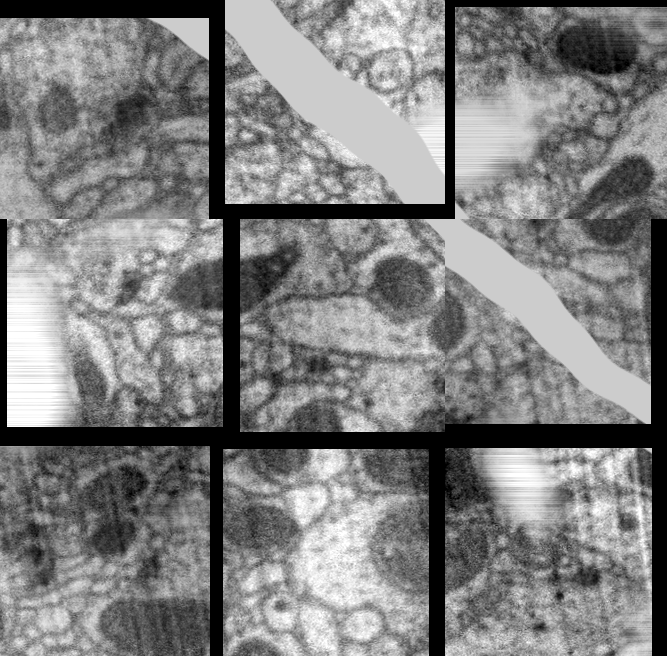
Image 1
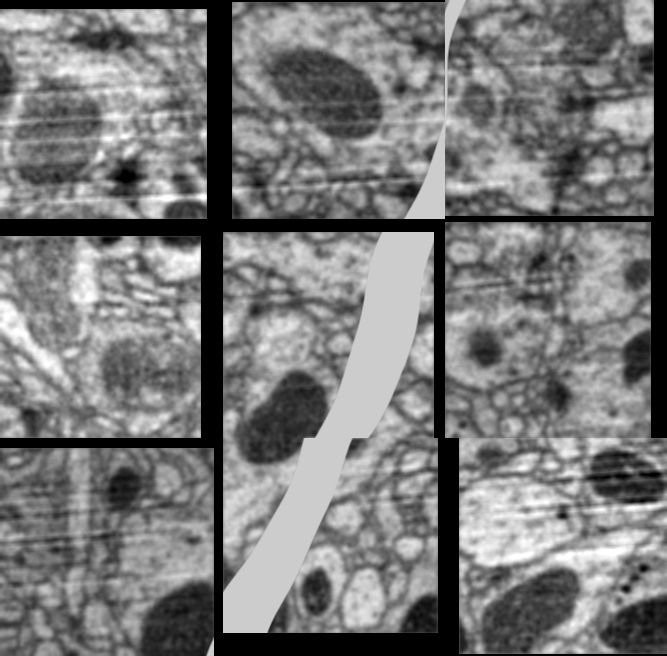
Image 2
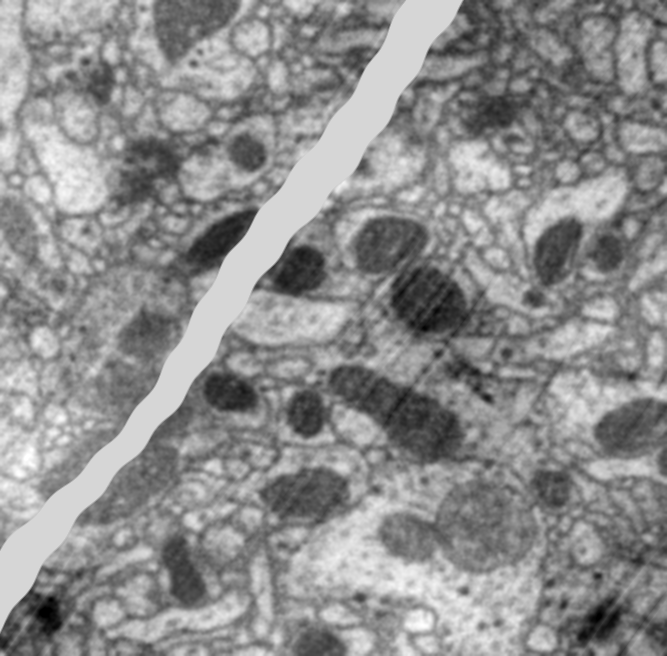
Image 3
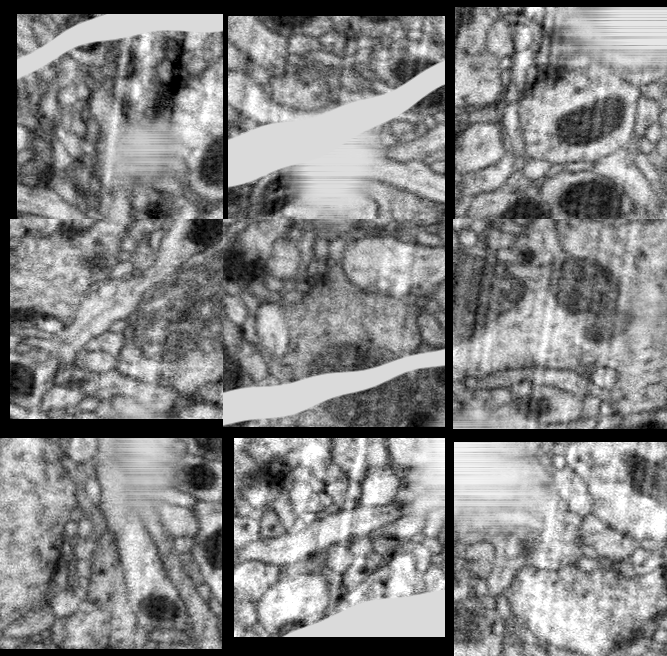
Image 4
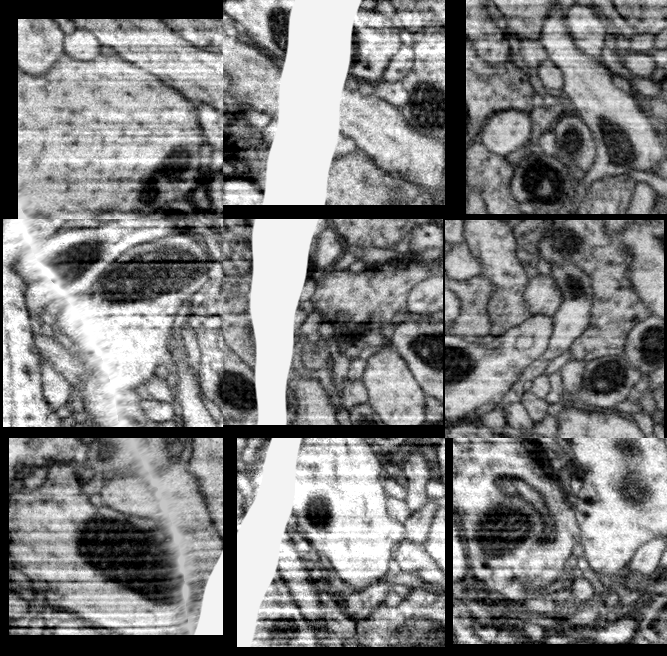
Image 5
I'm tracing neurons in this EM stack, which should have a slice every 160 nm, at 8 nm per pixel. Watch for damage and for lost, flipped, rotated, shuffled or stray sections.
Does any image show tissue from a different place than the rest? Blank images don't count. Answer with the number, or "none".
5

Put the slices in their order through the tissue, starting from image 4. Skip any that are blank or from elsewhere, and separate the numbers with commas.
4, 3, 1, 2

